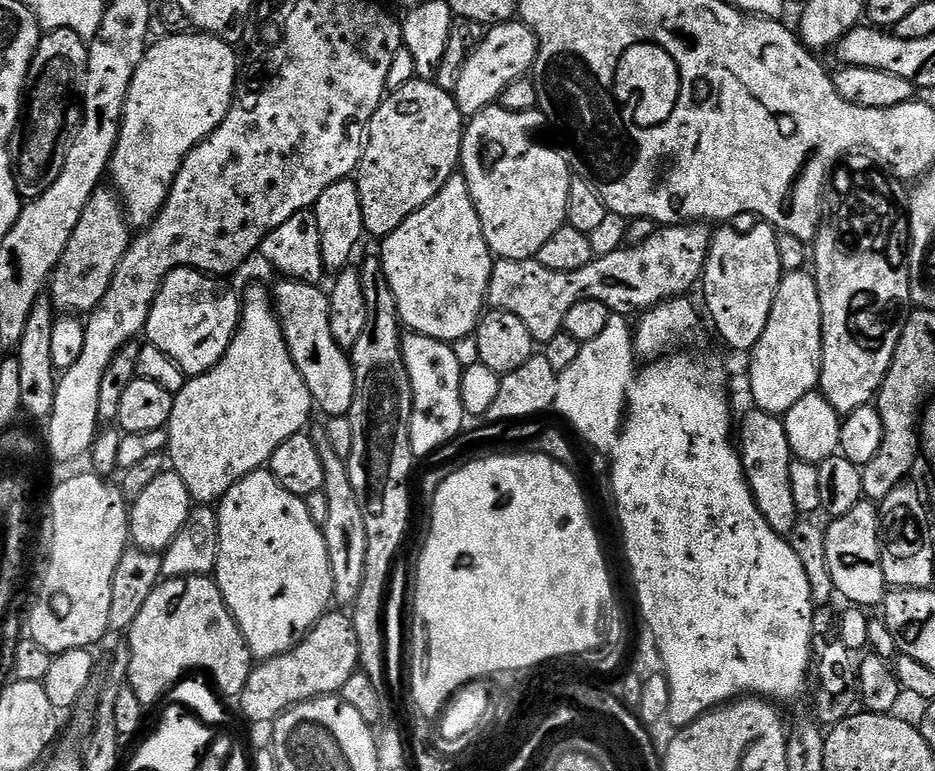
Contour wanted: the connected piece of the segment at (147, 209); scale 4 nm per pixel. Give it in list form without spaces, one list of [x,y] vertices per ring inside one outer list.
[[[206,32],[168,35],[172,36],[157,44],[155,41],[149,47],[138,70],[134,70],[134,78],[126,94],[124,117],[120,120],[120,137],[116,149],[112,151],[110,184],[124,205],[129,225],[136,230],[148,228],[154,222],[170,194],[186,154],[190,154],[194,146],[201,144],[224,121],[234,103],[232,95],[236,92],[236,52],[229,41]]]

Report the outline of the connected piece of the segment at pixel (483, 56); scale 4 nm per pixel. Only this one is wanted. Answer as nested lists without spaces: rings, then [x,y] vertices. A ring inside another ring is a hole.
[[[519,19],[491,25],[485,31],[480,45],[466,58],[462,74],[458,74],[458,86],[454,95],[460,113],[466,118],[475,118],[484,109],[493,107],[499,101],[502,90],[510,86],[510,82],[523,80],[531,73],[537,51],[536,35]]]

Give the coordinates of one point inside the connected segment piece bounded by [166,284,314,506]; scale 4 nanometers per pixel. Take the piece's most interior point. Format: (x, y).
(226, 423)

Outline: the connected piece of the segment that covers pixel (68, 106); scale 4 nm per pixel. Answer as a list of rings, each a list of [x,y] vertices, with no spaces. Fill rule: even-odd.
[[[54,28],[41,35],[24,83],[20,120],[10,145],[16,189],[25,201],[38,198],[50,190],[50,186],[54,186],[54,178],[62,174],[62,162],[66,162],[68,147],[84,112],[87,65],[88,44],[81,36],[74,34],[74,30]]]

